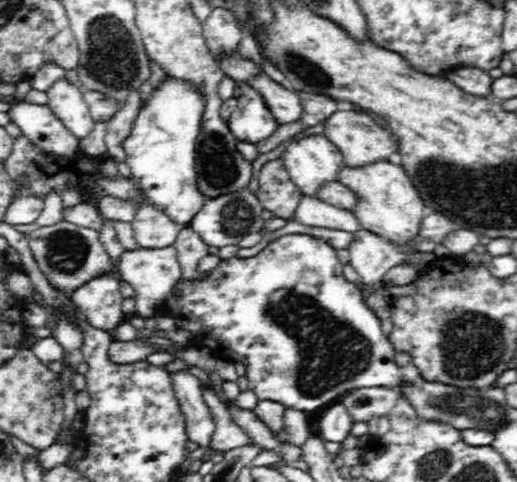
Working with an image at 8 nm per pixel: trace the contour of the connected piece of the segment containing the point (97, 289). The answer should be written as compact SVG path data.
M101 275L70 294L73 306L94 328L109 332L124 322L120 284L112 275Z

